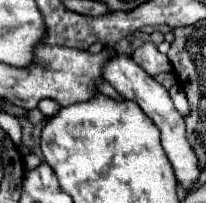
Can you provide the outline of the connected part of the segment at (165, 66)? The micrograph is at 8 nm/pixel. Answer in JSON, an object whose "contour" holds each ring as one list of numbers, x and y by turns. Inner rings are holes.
{"contour":[[146,41,142,47,134,49,132,57,134,57,134,61,136,61,140,67,144,67,146,73,150,73,150,75,158,75,158,73,162,73,162,71,172,71,170,59,168,59,166,55,162,55,162,53,156,49,156,45,150,43,150,41]]}

